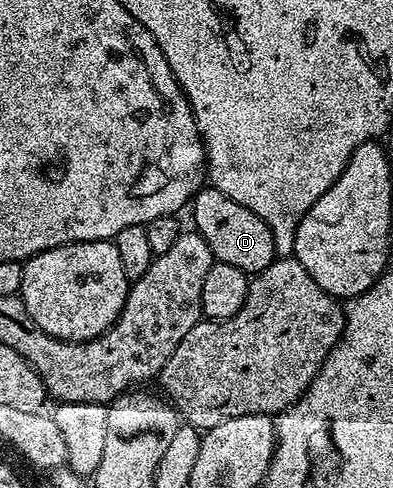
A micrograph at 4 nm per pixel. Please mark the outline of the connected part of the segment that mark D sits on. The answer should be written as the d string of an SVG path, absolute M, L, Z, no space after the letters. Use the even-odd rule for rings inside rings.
M212 185L203 186L202 190L194 196L192 208L194 207L193 230L208 241L208 249L212 249L215 260L224 265L236 265L247 275L253 277L259 275L268 265L275 261L274 238L270 227L263 219L256 217L252 209L232 201L224 193L220 193Z

